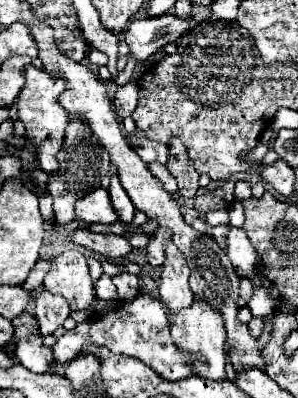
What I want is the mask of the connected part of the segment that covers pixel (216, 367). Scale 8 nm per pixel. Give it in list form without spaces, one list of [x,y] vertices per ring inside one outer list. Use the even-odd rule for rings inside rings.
[[[195,297],[193,305],[187,309],[181,309],[177,313],[169,315],[169,329],[171,337],[177,343],[177,347],[185,353],[199,353],[207,357],[207,363],[197,363],[195,365],[195,375],[213,379],[213,381],[223,381],[225,379],[225,353],[223,353],[223,343],[227,339],[225,333],[225,321],[219,311],[211,309],[211,305],[203,297]]]

